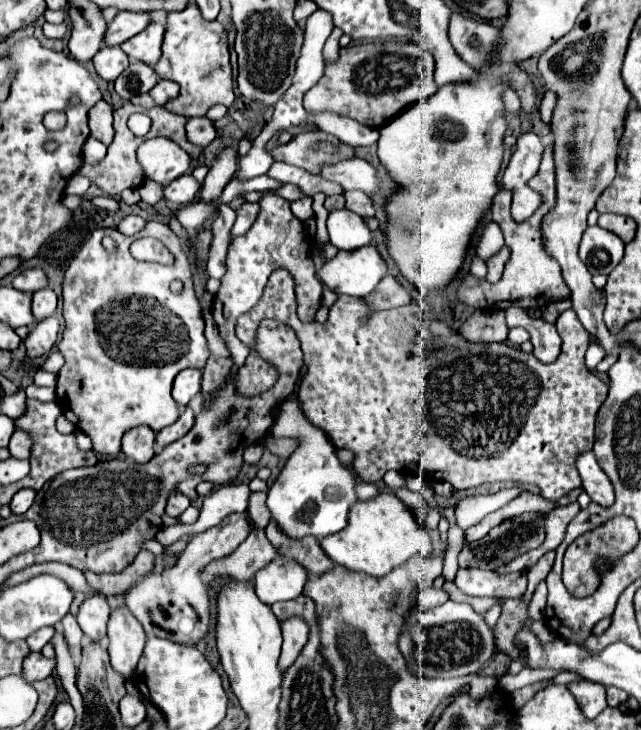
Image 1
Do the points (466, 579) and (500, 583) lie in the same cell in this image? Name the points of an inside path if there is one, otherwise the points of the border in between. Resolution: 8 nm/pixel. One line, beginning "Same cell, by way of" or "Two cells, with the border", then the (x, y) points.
Same cell, by way of (463, 581)

